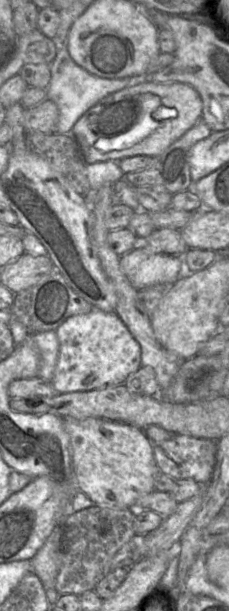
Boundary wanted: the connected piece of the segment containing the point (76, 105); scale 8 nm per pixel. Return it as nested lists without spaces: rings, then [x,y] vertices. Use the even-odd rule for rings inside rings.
[[[67,41],[57,51],[55,59],[50,64],[50,71],[51,80],[46,92],[47,98],[53,101],[59,110],[59,118],[56,125],[56,133],[58,134],[71,134],[77,120],[104,97],[142,81],[147,81],[144,79],[144,76],[107,79],[93,75],[76,64],[71,58],[67,49]]]

